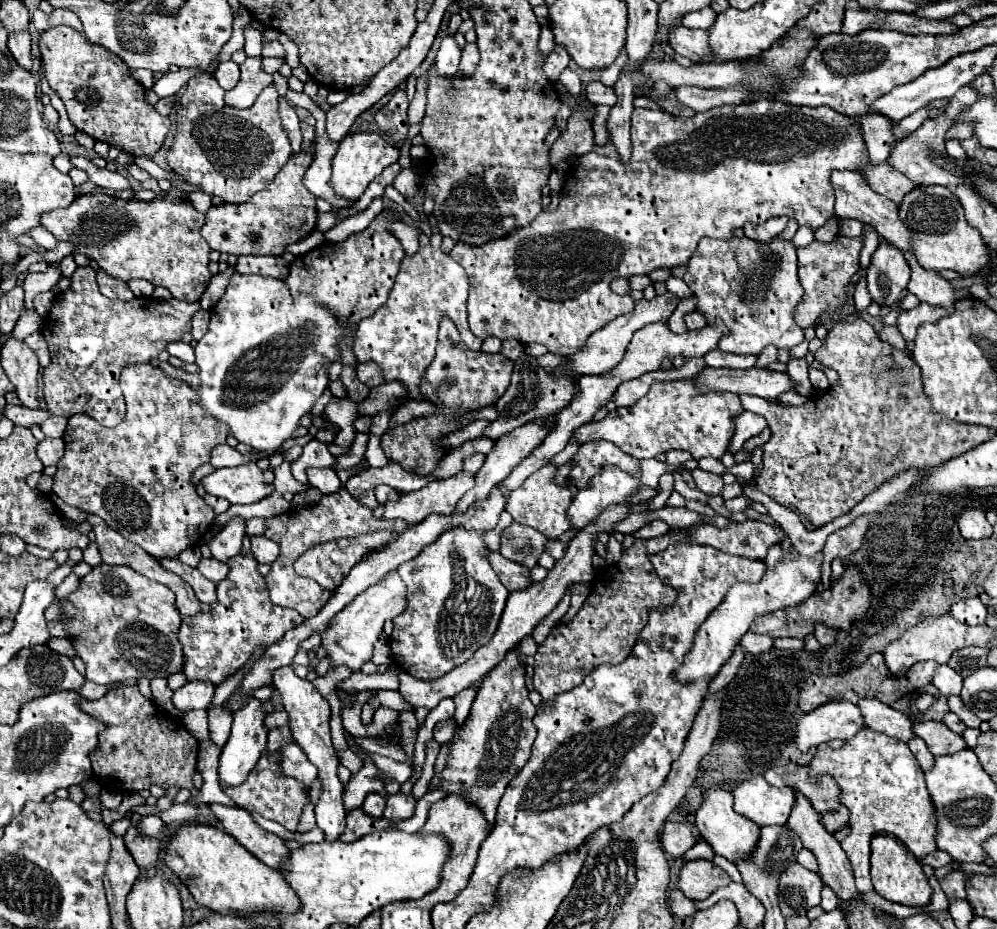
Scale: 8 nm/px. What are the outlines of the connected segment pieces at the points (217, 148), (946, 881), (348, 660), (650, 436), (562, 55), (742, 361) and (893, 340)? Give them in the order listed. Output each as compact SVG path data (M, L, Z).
M197 74L187 82L185 92L181 96L181 106L177 110L177 134L175 134L173 146L169 148L167 160L169 160L169 166L173 168L173 172L183 176L187 184L197 186L205 194L219 196L219 198L223 198L223 202L241 204L241 202L249 200L255 192L263 190L275 178L275 174L289 160L291 148L289 148L287 134L281 128L281 118L277 112L279 96L277 96L277 90L273 84L267 86L259 94L257 102L249 110L229 108L223 100L223 94L225 94L225 90L209 74Z
M955 870L951 874L947 874L943 880L941 880L941 888L947 896L953 896L953 898L965 898L965 874Z
M391 570L375 586L361 592L357 600L349 604L349 608L343 608L341 612L337 612L337 616L333 618L333 624L329 624L325 632L315 632L321 636L321 646L325 648L327 658L331 660L329 670L337 666L347 666L351 674L361 672L361 666L369 662L373 656L373 646L383 632L385 620L399 616L403 608L405 608L405 582L399 578L397 570Z
M693 378L657 382L649 392L637 400L637 404L627 408L611 410L603 420L589 422L573 432L577 444L587 444L595 440L613 442L625 454L631 454L639 460L655 458L669 450L687 450L693 458L701 460L705 456L721 458L735 432L735 418L743 412L743 404L737 394L731 392L697 392L693 388Z
M555 46L555 52L551 52L547 56L547 62L545 62L545 74L551 82L555 82L559 78L559 74L569 66L569 54L565 52L565 48L561 46Z
M715 348L707 352L703 360L707 366L713 366L713 368L753 368L757 362L757 356L737 356L737 354L727 354Z
M883 328L881 332L879 332L879 338L881 340L885 340L885 342L889 342L889 344L893 344L897 350L903 350L903 352L907 352L909 354L909 350L907 350L907 344L905 344L905 340L903 340L903 336L897 332L897 328Z

